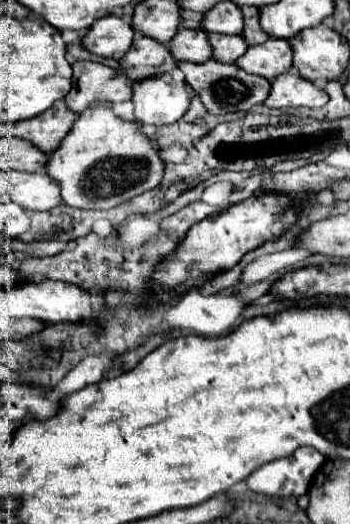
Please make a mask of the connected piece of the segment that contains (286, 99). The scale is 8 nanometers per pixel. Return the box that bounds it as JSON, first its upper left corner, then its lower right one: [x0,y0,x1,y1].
[265,71,329,109]

